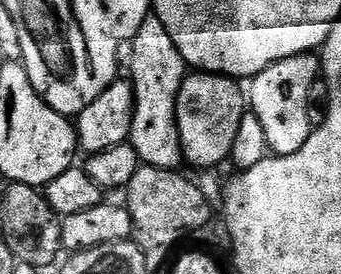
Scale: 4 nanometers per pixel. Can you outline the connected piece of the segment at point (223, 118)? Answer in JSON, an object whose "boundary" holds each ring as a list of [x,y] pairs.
{"boundary":[[[193,72],[186,77],[185,81],[181,83],[181,90],[177,93],[177,133],[179,135],[179,146],[191,161],[197,166],[217,166],[221,161],[228,159],[233,153],[233,145],[235,144],[235,132],[239,132],[239,124],[241,123],[241,118],[245,113],[247,113],[247,98],[240,90],[238,83],[234,79],[228,76],[222,76],[220,74],[210,74],[208,72]]]}

